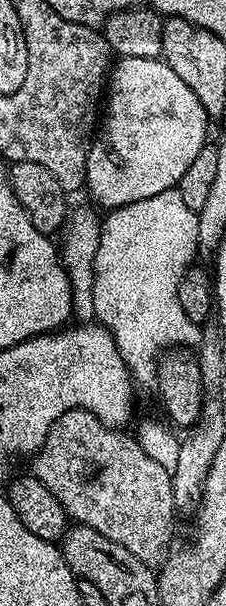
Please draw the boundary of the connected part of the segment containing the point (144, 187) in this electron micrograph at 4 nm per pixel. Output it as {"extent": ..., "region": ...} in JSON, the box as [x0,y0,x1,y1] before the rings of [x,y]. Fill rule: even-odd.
{"extent":[86,57,209,208],"region":[[[117,57],[106,82],[106,109],[98,130],[98,146],[104,150],[88,151],[86,194],[103,208],[115,208],[179,187],[186,168],[209,141],[208,125],[209,116],[198,96],[167,62]]]}

